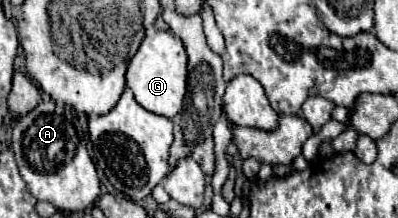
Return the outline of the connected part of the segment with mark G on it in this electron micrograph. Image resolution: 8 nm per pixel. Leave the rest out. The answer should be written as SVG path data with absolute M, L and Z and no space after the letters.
M149 27L139 51L127 67L127 87L133 91L137 103L147 111L169 119L175 117L181 111L187 93L187 53L183 41L171 31Z

